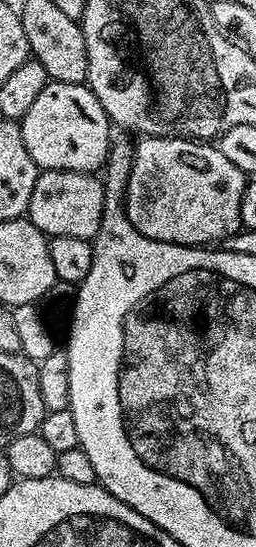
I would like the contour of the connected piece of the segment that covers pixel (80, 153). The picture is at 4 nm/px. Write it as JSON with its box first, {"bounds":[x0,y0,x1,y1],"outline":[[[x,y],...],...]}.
{"bounds":[19,81,110,172],"outline":[[[49,81],[42,92],[38,92],[34,104],[30,104],[30,112],[26,112],[24,118],[19,119],[22,132],[22,144],[26,144],[26,152],[30,152],[30,160],[40,170],[69,170],[70,172],[96,172],[108,161],[108,147],[110,137],[110,123],[98,96],[87,84],[62,84]]]}

